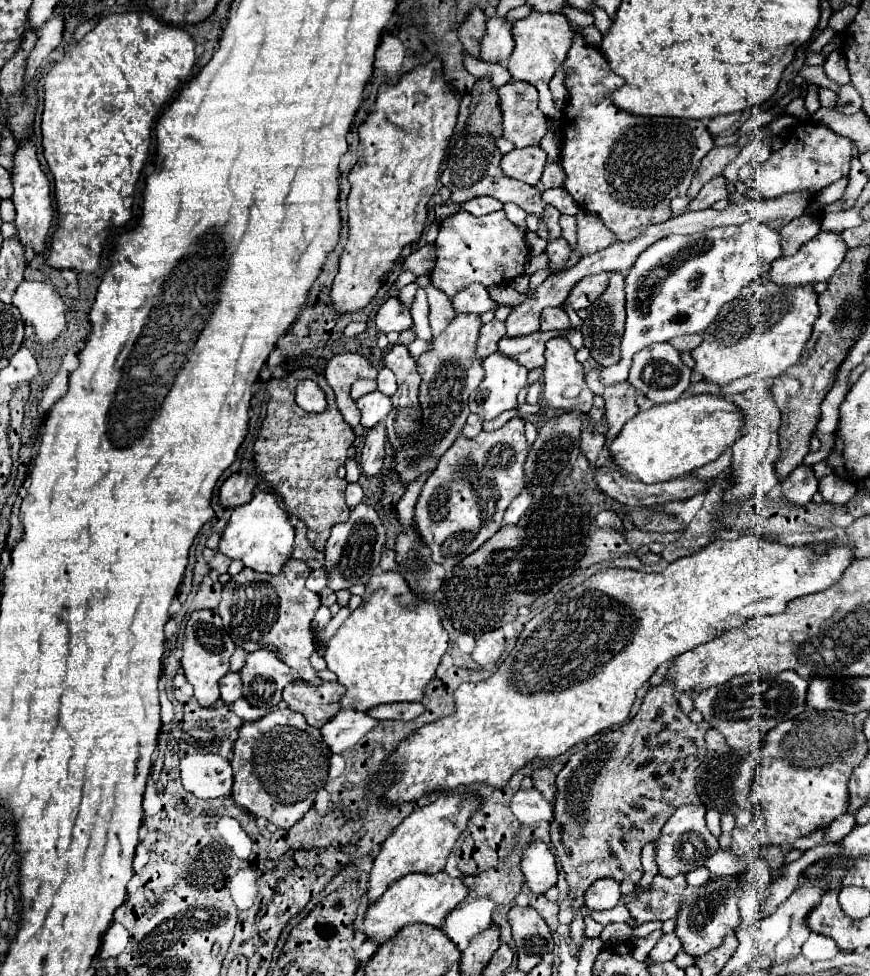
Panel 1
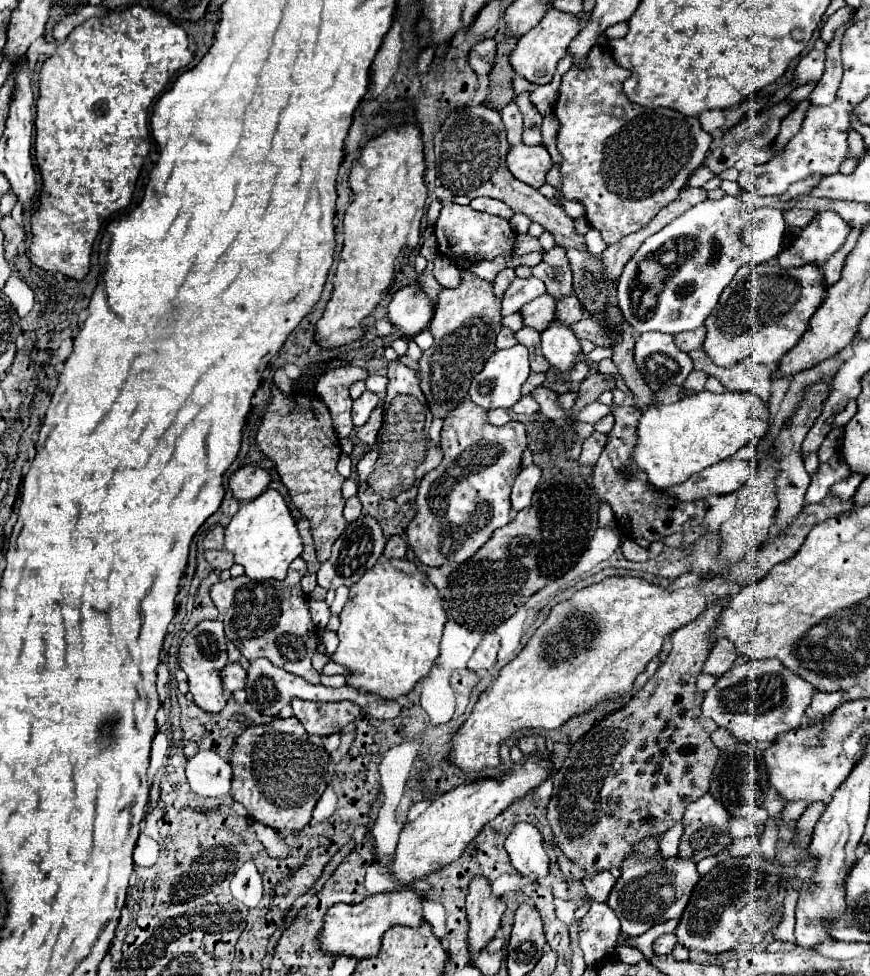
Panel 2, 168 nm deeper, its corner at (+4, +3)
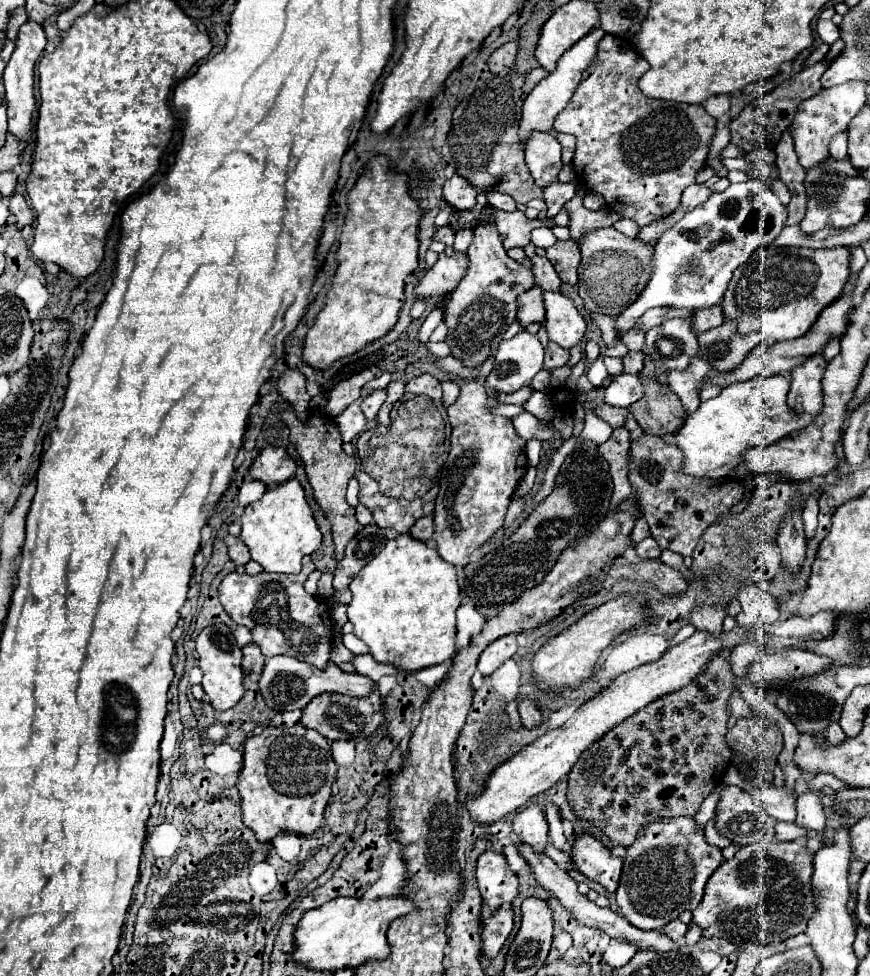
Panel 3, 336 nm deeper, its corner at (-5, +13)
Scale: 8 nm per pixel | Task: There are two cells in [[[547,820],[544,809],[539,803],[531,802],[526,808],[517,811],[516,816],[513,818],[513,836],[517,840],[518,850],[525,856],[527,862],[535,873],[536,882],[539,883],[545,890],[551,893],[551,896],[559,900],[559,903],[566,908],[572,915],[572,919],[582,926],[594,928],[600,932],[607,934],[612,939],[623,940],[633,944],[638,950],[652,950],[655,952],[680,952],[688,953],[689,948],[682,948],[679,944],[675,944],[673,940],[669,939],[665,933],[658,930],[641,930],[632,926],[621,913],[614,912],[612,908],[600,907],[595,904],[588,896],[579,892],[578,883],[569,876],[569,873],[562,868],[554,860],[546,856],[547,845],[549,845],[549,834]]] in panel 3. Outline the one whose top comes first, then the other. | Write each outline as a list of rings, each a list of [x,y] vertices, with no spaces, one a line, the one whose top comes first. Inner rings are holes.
[[[531,802],[517,811],[513,818],[513,836],[517,844],[527,844],[536,854],[546,855],[549,834],[544,809],[539,803]]]
[[[518,844],[518,850],[521,854],[525,856],[527,862],[533,869],[535,873],[536,882],[539,883],[545,890],[551,893],[551,896],[559,900],[559,903],[566,908],[572,915],[572,919],[578,922],[582,926],[587,926],[589,928],[594,928],[594,930],[599,930],[600,932],[607,934],[612,939],[623,940],[623,942],[629,942],[633,944],[638,950],[652,950],[655,952],[680,952],[688,953],[689,948],[682,948],[679,944],[675,944],[673,940],[669,939],[665,933],[659,932],[658,930],[641,930],[640,928],[635,928],[632,926],[621,913],[614,912],[612,908],[600,907],[595,904],[588,896],[579,892],[578,883],[573,880],[573,877],[569,876],[569,873],[562,868],[559,868],[558,864],[554,860],[548,858],[543,854],[536,854],[532,852],[532,848],[528,847],[527,844]]]

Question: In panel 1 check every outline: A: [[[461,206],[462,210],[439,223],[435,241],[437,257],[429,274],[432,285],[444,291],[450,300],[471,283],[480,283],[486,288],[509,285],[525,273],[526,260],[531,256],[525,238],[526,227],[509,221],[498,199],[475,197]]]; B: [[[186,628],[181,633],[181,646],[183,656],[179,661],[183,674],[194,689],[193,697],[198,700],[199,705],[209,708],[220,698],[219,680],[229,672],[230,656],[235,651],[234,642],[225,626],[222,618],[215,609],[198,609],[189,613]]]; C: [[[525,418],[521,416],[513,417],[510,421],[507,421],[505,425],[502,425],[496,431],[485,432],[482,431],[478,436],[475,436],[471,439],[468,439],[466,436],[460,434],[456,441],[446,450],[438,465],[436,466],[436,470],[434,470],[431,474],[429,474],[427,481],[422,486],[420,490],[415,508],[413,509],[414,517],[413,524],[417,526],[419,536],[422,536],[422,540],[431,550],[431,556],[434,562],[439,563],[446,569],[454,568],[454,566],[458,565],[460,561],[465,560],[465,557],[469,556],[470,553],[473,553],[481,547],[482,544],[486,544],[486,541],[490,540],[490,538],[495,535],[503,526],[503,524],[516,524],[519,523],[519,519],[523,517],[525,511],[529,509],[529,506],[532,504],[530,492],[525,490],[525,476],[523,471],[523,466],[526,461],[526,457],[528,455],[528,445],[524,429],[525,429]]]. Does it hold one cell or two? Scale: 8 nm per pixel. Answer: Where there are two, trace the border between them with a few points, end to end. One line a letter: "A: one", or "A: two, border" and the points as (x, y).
A: two, border (462, 210), (476, 215), (487, 214), (498, 209), (501, 210)
B: one
C: two, border (524, 490), (505, 509), (502, 515), (503, 523)

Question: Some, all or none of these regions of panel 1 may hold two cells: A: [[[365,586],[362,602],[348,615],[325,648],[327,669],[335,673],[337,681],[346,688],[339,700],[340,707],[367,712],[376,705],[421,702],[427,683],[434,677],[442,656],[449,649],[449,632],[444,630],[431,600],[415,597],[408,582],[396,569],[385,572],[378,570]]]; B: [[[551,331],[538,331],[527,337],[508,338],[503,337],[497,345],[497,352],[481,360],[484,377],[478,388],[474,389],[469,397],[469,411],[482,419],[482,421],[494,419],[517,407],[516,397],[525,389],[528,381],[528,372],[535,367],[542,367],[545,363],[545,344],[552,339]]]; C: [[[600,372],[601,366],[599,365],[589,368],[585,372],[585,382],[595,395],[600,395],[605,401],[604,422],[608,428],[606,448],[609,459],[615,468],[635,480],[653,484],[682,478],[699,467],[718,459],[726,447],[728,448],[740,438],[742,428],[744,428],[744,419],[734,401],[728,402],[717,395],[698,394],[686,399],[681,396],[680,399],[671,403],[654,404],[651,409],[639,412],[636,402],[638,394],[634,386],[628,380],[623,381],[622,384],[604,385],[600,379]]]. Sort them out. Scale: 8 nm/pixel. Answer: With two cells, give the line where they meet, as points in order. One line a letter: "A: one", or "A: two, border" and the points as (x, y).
A: one
B: two, border (496, 352), (512, 358), (529, 369)
C: two, border (638, 411), (621, 427), (614, 438), (608, 442)

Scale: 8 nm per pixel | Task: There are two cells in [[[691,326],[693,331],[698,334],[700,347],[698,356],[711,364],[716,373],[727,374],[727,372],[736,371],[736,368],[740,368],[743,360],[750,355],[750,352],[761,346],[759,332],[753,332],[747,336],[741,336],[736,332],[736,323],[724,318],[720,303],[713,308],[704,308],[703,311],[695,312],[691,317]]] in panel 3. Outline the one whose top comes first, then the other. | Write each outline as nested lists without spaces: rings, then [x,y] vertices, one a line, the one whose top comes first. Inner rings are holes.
[[[717,304],[713,308],[704,308],[703,311],[695,312],[691,317],[691,326],[696,334],[707,332],[723,324],[724,313],[722,304]]]
[[[727,319],[721,326],[702,332],[697,338],[698,356],[711,364],[714,372],[721,374],[736,371],[750,352],[761,346],[759,332],[741,336],[736,332],[736,323]]]

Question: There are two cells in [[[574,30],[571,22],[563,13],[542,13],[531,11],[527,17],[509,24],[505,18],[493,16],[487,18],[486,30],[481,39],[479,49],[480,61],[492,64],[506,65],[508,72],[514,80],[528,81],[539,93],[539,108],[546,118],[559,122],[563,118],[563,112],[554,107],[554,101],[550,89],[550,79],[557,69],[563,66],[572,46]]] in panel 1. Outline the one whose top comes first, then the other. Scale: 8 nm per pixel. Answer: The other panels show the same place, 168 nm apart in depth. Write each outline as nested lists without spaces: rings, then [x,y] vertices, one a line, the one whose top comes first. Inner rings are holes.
[[[531,11],[527,17],[512,24],[512,37],[514,38],[514,50],[510,54],[505,65],[514,80],[528,81],[539,93],[539,108],[546,118],[559,122],[563,118],[563,112],[554,107],[554,101],[550,89],[550,79],[555,75],[557,69],[563,66],[572,46],[574,30],[571,22],[563,13],[542,13]]]
[[[503,17],[487,18],[486,30],[481,39],[477,58],[486,63],[506,63],[515,45],[511,28],[512,24],[509,24]]]

